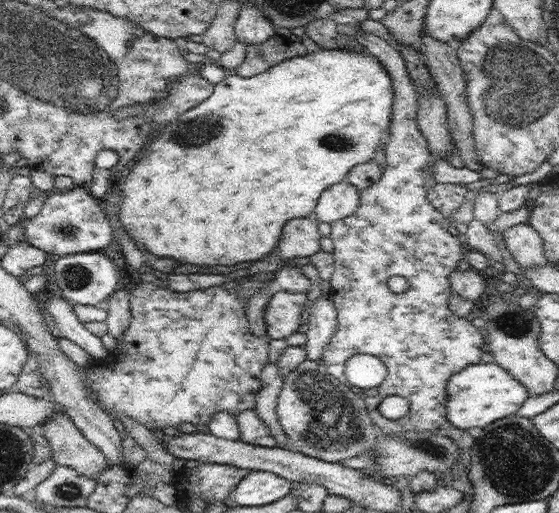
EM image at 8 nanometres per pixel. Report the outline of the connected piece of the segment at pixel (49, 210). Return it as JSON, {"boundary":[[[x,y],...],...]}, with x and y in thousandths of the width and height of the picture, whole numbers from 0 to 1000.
{"boundary":[[[131,365],[122,372],[98,370],[89,374],[81,388],[73,413],[61,425],[41,425],[32,439],[45,442],[47,466],[39,468],[77,491],[98,493],[111,499],[125,493],[172,491],[208,472],[204,452],[197,441],[191,417],[182,411],[175,398],[175,386],[165,382],[147,365]]]}

